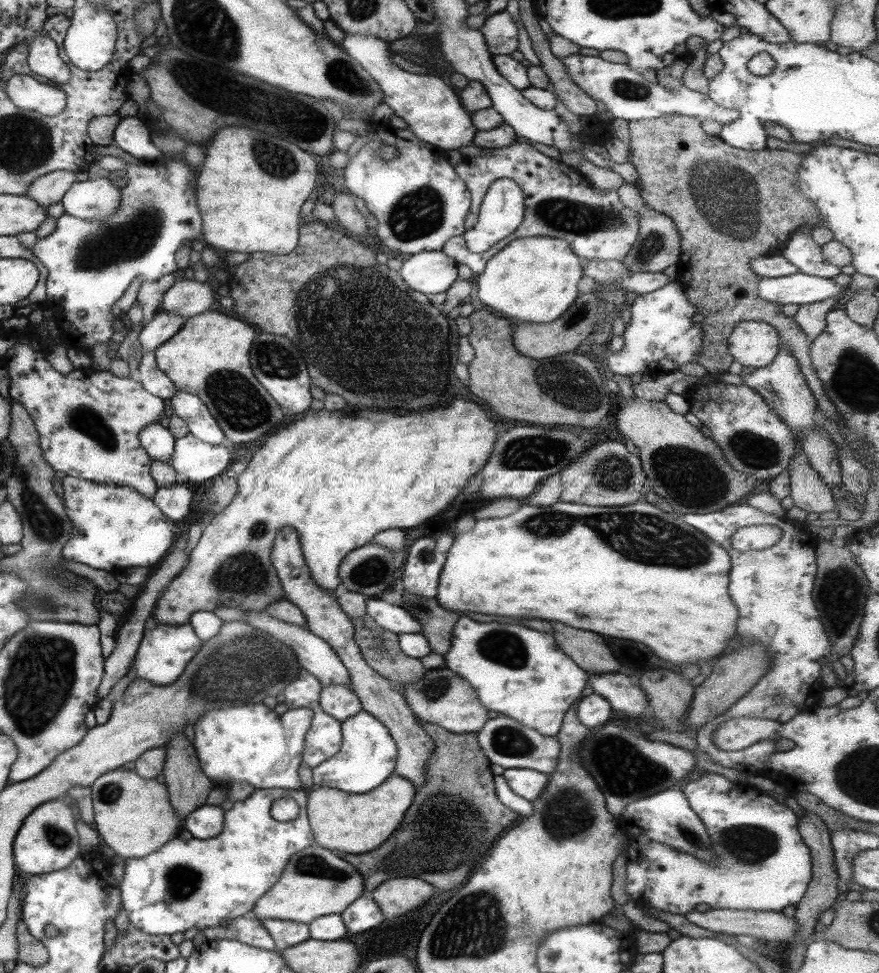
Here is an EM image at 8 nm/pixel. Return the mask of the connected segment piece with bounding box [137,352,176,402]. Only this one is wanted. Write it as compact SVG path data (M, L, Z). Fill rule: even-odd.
M154 352L142 354L138 374L137 381L141 383L148 394L157 396L165 402L168 402L176 394L173 383L156 368Z

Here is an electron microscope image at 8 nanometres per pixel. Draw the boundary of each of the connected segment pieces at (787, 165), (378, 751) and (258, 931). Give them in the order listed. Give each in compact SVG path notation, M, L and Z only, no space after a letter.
M663 116L663 118L658 119L632 120L629 121L628 124L628 147L630 150L628 161L633 165L637 176L639 176L639 179L637 179L637 184L635 185L637 190L639 190L641 200L643 200L643 204L645 204L649 210L661 212L661 214L665 214L667 218L671 218L671 220L673 220L673 224L675 224L675 230L677 230L677 234L679 234L679 238L681 238L681 241L679 241L680 259L677 262L679 272L676 274L679 275L678 283L681 285L683 293L685 293L685 297L687 297L687 301L695 307L695 313L703 316L703 321L700 322L702 330L702 352L696 359L696 363L700 364L705 371L707 371L707 374L719 376L720 374L726 373L727 369L734 361L732 356L728 354L728 337L733 331L733 328L735 328L735 324L741 320L761 321L765 324L769 324L769 326L776 328L778 340L783 346L783 349L796 360L798 370L806 380L810 394L815 400L815 405L819 408L819 412L823 414L823 420L833 422L841 437L851 434L849 427L845 427L845 425L843 425L843 419L839 417L839 413L834 410L833 404L825 395L823 385L821 385L821 381L819 381L819 378L811 365L810 342L807 341L807 337L805 337L805 334L801 331L801 329L799 329L797 323L793 321L792 317L784 316L781 313L781 305L763 300L761 297L757 297L757 282L759 282L760 276L753 273L753 269L749 267L749 260L751 260L751 258L755 258L755 256L781 255L781 250L785 248L785 242L791 238L791 234L793 234L795 228L801 227L803 224L809 224L813 227L819 224L819 212L817 212L817 208L815 208L815 202L807 200L807 198L801 194L801 190L799 190L799 165L801 165L801 158L803 158L803 156L799 156L799 154L795 154L795 152L791 152L791 150L781 151L767 148L761 150L741 150L732 148L731 146L721 142L718 136L711 136L703 132L703 130L701 130L699 120L697 120L697 118L693 118L693 116Z
M363 709L341 722L340 727L342 740L339 751L311 769L313 788L327 787L347 794L365 794L394 772L396 744L387 728Z
M248 915L237 917L231 923L225 923L225 925L205 928L205 930L200 931L200 936L202 939L236 940L261 950L275 951L273 939L269 936L265 927L259 923L259 919Z

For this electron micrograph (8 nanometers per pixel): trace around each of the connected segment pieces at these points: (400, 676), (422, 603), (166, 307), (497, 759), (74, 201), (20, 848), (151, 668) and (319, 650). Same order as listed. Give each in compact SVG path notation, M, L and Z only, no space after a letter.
M365 613L361 617L351 617L350 620L355 628L353 638L355 638L355 644L359 647L363 660L379 675L384 676L397 689L405 683L415 683L423 677L425 669L419 659L409 658L401 652L399 645L397 645L396 634L377 626L377 623Z
M409 592L401 593L401 604L411 616L421 625L419 633L427 639L429 649L439 656L443 656L451 646L452 628L462 613L452 612L441 607L435 597L421 598Z
M191 277L174 282L173 286L165 290L157 312L187 319L205 310L209 311L209 306L217 299L211 288L211 282L197 282Z
M498 714L495 718L487 719L475 734L489 765L497 764L504 769L528 768L544 775L553 772L557 765L560 744L556 736L541 736L533 728L527 728L509 717Z
M99 177L94 180L86 179L81 184L75 184L61 197L65 214L81 220L105 219L111 215L121 199L121 188L113 185L108 178Z
M62 800L49 801L39 806L24 820L14 842L16 865L25 874L47 875L69 866L80 852L72 810Z
M189 623L181 626L156 624L153 629L144 629L141 642L132 660L132 676L147 680L153 686L167 686L177 681L187 663L201 648L202 643Z
M245 611L244 613L247 616L243 620L245 623L249 623L255 629L261 629L261 631L265 631L265 633L269 633L273 638L279 640L279 642L285 643L293 651L293 655L295 655L295 660L299 663L299 666L309 672L309 674L315 676L322 686L341 684L345 688L350 688L347 669L343 666L343 663L339 660L335 652L333 652L333 649L318 636L309 632L306 628L301 628L301 626L295 626L289 624L289 622L281 622L277 618L269 617L263 611Z

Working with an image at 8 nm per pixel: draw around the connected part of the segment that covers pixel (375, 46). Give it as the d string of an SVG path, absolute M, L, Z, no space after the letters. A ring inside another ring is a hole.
M343 32L343 40L340 47L353 60L359 62L359 66L379 84L383 92L383 104L387 104L393 110L395 116L399 116L407 129L415 138L438 147L439 149L458 150L463 146L471 145L476 134L475 126L469 119L469 114L462 107L458 91L450 84L434 75L414 74L396 66L391 62L389 43L375 36L351 36Z

